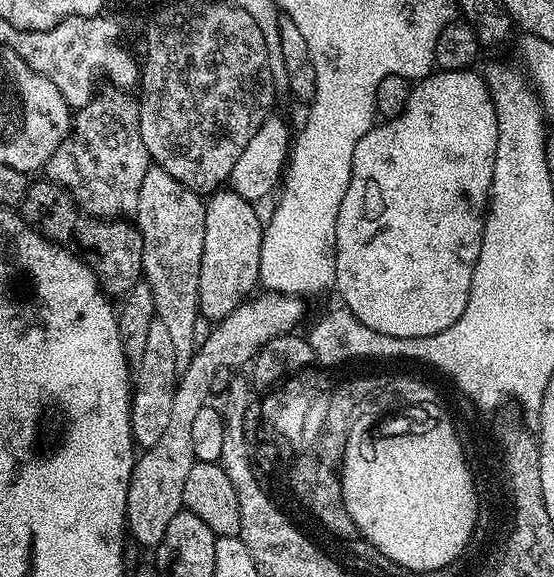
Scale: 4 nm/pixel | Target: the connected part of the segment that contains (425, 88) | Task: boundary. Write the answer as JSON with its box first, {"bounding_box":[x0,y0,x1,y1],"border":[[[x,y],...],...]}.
{"bounding_box":[333,70,498,338],"border":[[[463,70],[460,72],[444,72],[435,71],[429,76],[422,77],[410,89],[410,97],[408,98],[408,106],[404,106],[404,110],[396,118],[391,120],[382,120],[375,123],[368,134],[364,134],[364,138],[360,138],[360,142],[356,142],[356,150],[352,154],[352,174],[350,175],[350,185],[344,194],[344,202],[340,202],[340,214],[336,218],[336,270],[334,271],[333,287],[338,288],[338,292],[342,295],[341,303],[353,314],[361,324],[368,326],[368,330],[374,330],[380,334],[388,334],[392,338],[428,338],[432,334],[440,334],[444,330],[448,330],[448,326],[452,326],[452,322],[456,322],[456,318],[460,318],[460,314],[464,314],[464,306],[468,306],[468,294],[472,286],[472,274],[476,266],[476,258],[480,254],[480,246],[482,245],[482,226],[484,217],[488,211],[488,201],[490,198],[490,187],[492,186],[492,174],[494,173],[494,159],[496,158],[496,138],[498,137],[498,123],[496,122],[496,114],[494,113],[494,99],[490,97],[490,90],[485,79],[481,80],[478,76],[473,76],[473,71]]]}

